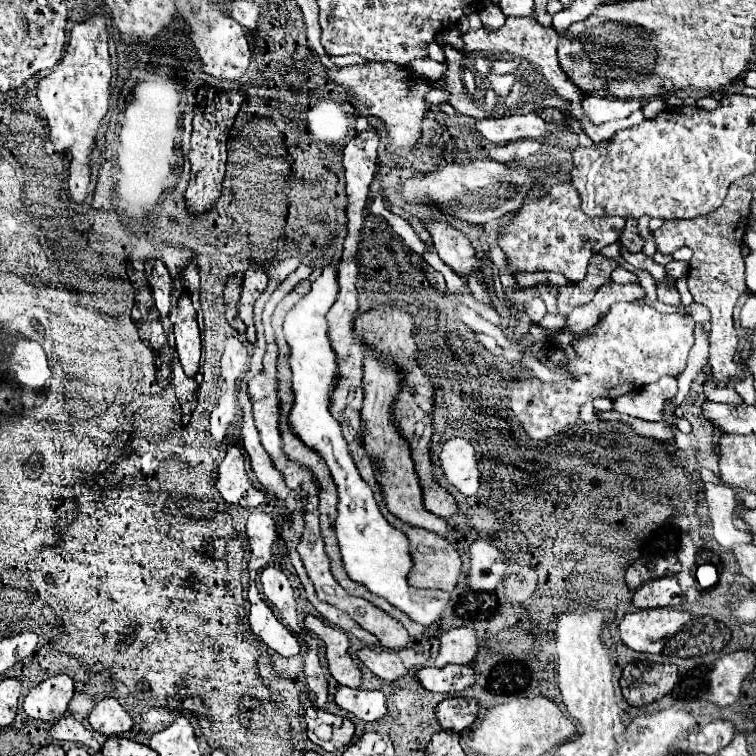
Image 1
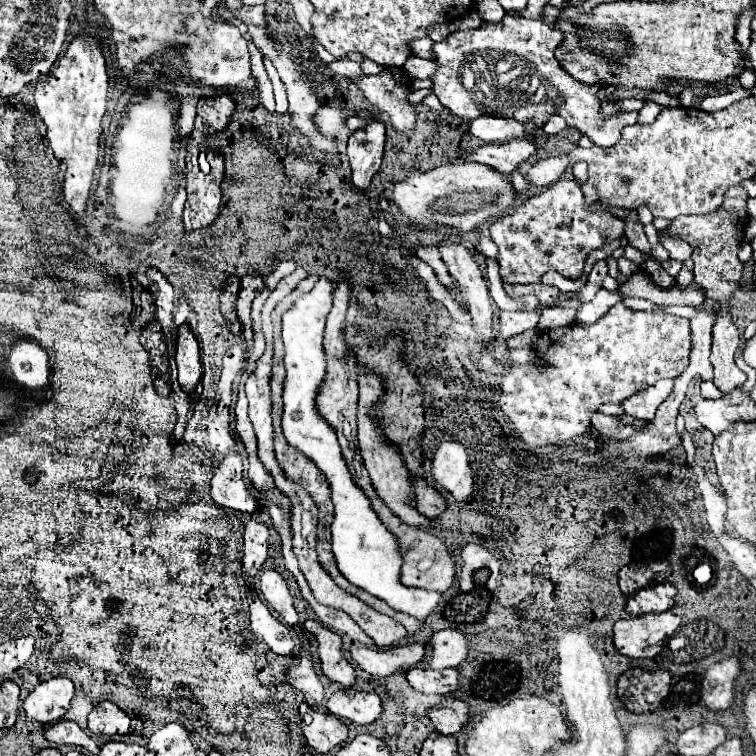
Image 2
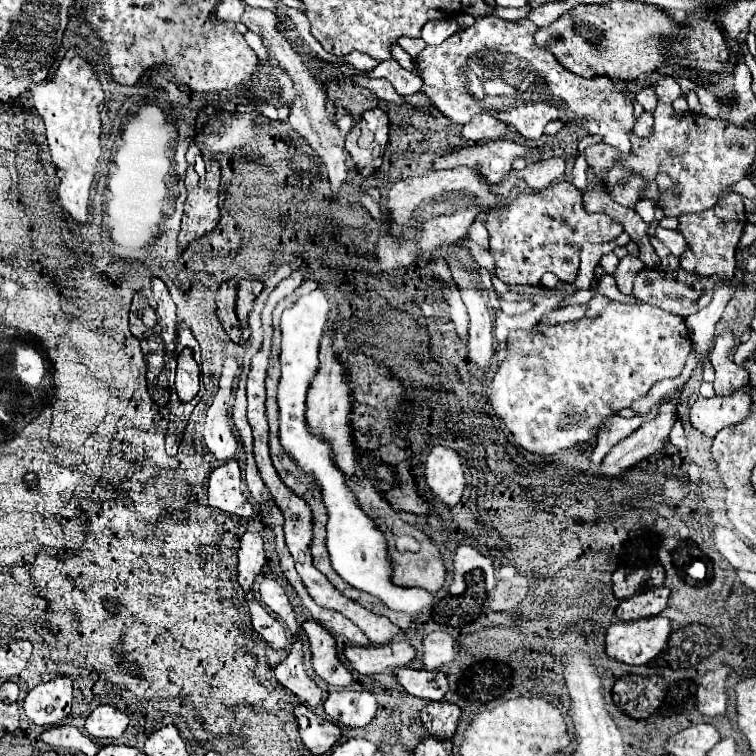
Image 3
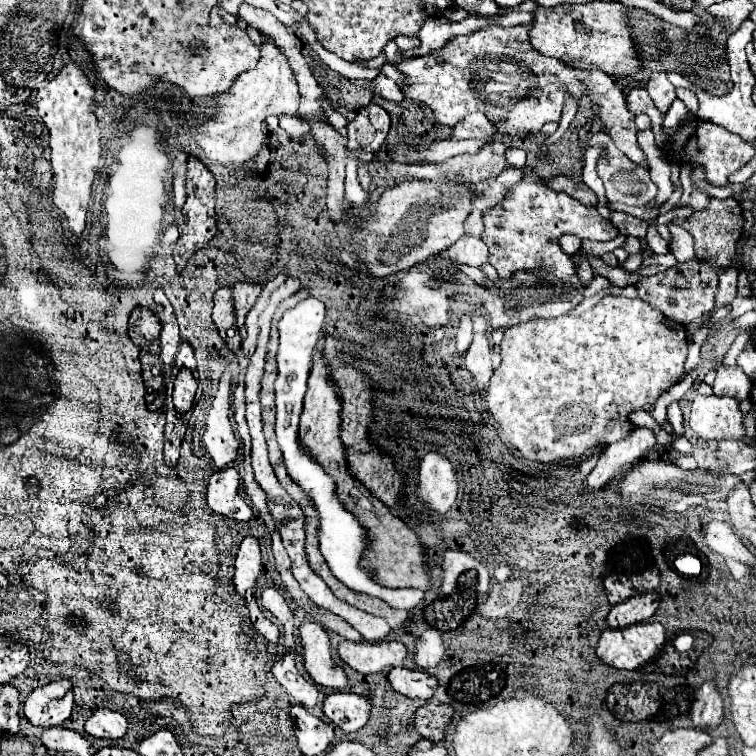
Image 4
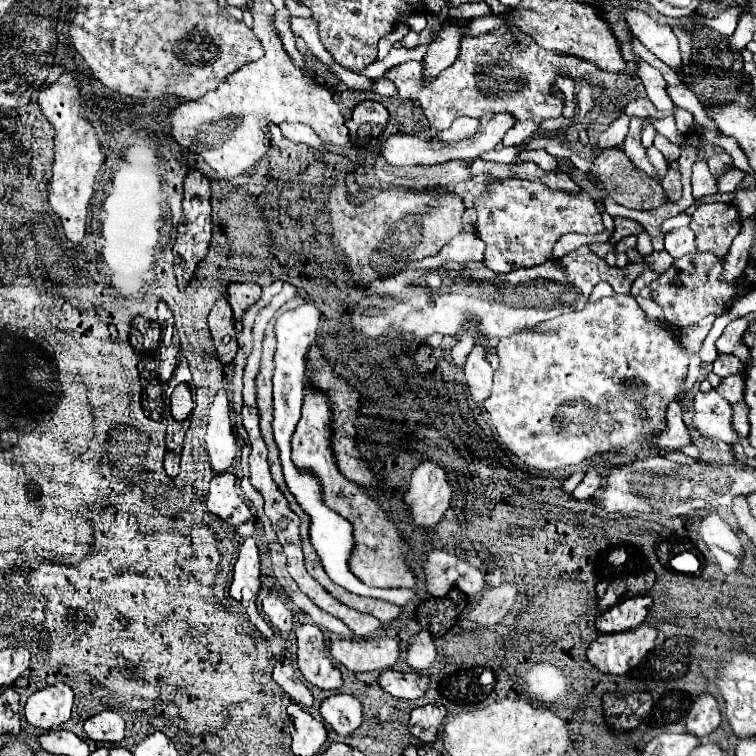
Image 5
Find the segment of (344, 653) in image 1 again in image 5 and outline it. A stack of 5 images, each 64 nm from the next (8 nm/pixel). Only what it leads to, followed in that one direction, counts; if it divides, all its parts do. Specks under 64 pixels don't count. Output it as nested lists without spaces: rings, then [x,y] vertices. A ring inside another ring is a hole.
[[[314,624],[296,628],[296,646],[298,668],[312,686],[320,690],[336,690],[342,686],[340,670],[332,664],[328,648],[324,646],[324,636]]]

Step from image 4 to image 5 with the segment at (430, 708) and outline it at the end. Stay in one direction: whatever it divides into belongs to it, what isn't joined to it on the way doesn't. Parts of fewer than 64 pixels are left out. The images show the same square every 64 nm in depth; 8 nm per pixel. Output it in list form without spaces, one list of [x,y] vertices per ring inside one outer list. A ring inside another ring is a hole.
[[[420,706],[420,708],[414,708],[410,712],[410,732],[412,736],[416,736],[418,740],[430,744],[436,740],[436,734],[438,734],[438,726],[442,724],[446,716],[446,708],[442,706]]]

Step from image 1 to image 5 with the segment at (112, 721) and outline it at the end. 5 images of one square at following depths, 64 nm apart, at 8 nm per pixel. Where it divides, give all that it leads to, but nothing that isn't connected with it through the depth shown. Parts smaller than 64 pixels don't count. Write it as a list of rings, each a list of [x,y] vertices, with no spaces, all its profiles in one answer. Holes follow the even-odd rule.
[[[98,712],[84,722],[84,732],[94,742],[120,742],[124,738],[124,718],[116,712]]]

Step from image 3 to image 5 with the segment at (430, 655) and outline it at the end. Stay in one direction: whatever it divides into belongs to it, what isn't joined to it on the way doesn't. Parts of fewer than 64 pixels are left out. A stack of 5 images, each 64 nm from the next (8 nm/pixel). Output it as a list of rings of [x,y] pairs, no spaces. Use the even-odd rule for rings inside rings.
[[[420,630],[418,634],[414,634],[408,642],[408,656],[406,656],[406,664],[420,672],[430,668],[430,664],[434,664],[436,658],[436,648],[434,648],[434,638],[430,632]]]

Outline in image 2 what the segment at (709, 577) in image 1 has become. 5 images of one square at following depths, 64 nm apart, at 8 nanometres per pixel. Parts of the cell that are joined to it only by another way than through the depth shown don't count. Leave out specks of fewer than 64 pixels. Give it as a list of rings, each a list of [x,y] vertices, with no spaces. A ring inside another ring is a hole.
[[[698,564],[692,570],[692,578],[696,584],[708,584],[712,580],[712,568],[708,564]]]

